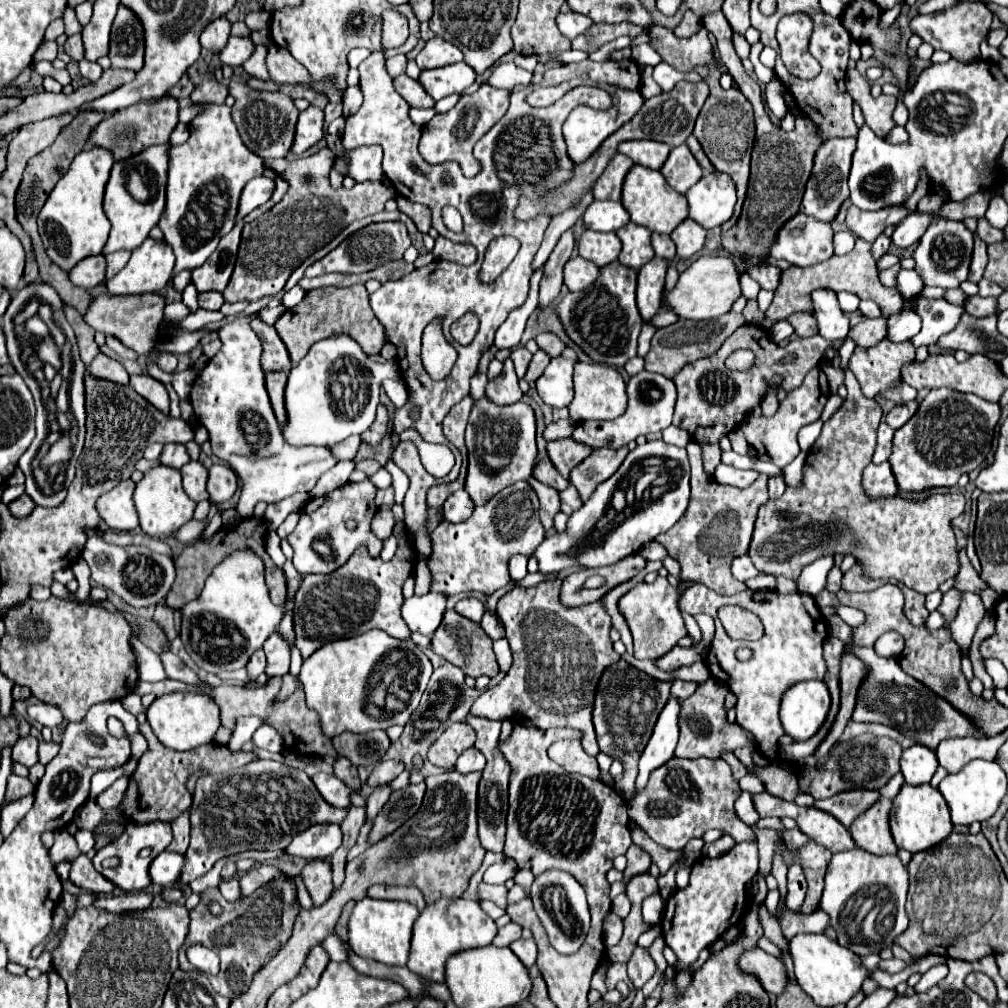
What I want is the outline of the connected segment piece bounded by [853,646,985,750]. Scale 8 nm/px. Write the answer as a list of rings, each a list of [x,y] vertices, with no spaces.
[[[855,646],[853,652],[871,668],[857,694],[857,706],[853,712],[855,722],[877,722],[891,726],[901,734],[905,734],[907,738],[913,738],[917,744],[923,744],[931,750],[935,750],[937,744],[947,738],[957,738],[957,736],[985,738],[981,726],[975,724],[975,720],[955,710],[945,698],[925,688],[919,680],[907,676],[895,658],[881,658],[875,654],[873,648]]]

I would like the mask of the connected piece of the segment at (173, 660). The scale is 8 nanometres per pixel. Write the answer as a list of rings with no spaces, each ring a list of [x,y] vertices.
[[[163,652],[163,654],[161,654],[161,660],[163,660],[163,666],[167,668],[167,676],[169,676],[169,678],[181,680],[181,682],[185,682],[185,684],[195,684],[195,682],[199,682],[197,674],[195,674],[191,668],[187,668],[187,666],[181,662],[181,658],[177,658],[173,652]]]

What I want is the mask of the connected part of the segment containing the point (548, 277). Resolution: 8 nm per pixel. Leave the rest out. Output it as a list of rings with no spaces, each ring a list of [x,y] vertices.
[[[573,230],[565,232],[565,236],[561,236],[561,240],[557,242],[549,260],[545,262],[545,274],[543,274],[541,288],[539,288],[539,306],[537,306],[539,312],[543,312],[559,296],[561,286],[563,286],[563,266],[571,258],[575,244],[577,244],[577,240],[575,240]]]

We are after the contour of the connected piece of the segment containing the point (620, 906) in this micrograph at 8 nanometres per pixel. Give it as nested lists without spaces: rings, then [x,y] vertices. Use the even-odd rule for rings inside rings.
[[[625,893],[617,895],[612,901],[612,911],[624,919],[629,914],[631,903]]]

